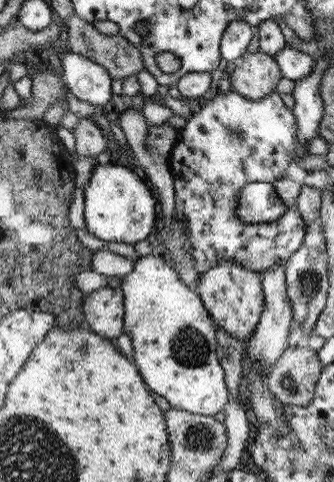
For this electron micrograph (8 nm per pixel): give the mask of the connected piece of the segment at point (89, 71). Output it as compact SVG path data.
M67 49L63 50L60 59L64 82L78 99L99 109L112 99L112 75L102 64Z

